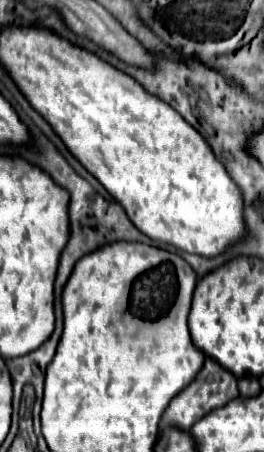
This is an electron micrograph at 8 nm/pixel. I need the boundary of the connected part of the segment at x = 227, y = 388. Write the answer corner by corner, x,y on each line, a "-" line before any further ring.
206,358
204,366
200,368
200,372
192,380
192,384
188,384
188,388
184,388
180,394
176,394
172,398
172,404
166,408
166,412
160,420
160,430
166,426
178,426
182,430
190,430
192,424
196,424
196,420
200,420
202,416
206,416
214,408
220,408
220,406
228,404
230,400
238,398
236,382
238,382
238,378
232,372
228,372
224,366
216,364
216,360

